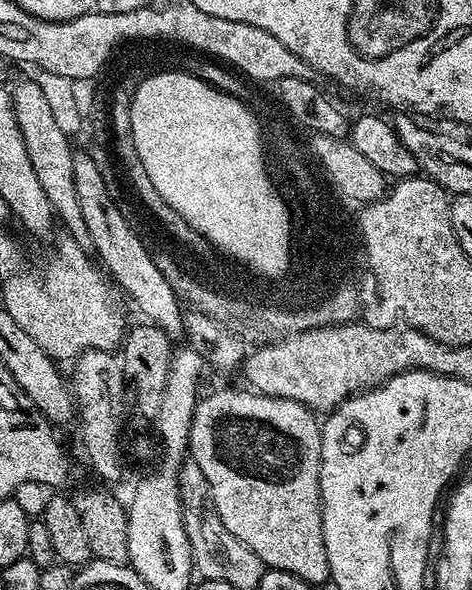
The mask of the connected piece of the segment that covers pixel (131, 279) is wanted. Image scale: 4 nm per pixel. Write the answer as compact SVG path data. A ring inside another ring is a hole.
M77 156L74 157L73 163L75 164L75 192L79 192L79 208L83 208L83 220L93 241L92 249L97 250L96 257L100 265L120 289L121 286L125 289L126 296L137 305L137 310L145 317L142 319L146 323L158 326L170 340L182 337L185 328L183 303L175 296L175 292L171 290L159 269L155 268L155 263L147 254L147 249L143 248L142 241L123 218L118 199L111 196L104 184L103 176L100 175L96 157Z

